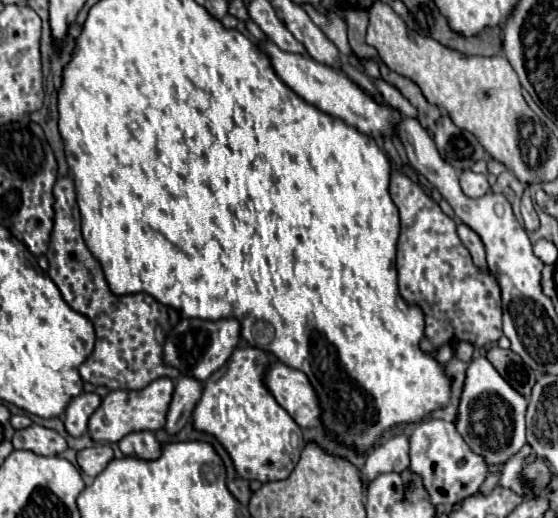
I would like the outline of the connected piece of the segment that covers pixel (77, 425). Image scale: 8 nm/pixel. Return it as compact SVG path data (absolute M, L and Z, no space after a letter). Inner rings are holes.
M82 393L78 397L74 397L66 409L66 417L64 417L64 425L66 431L72 437L80 437L86 433L88 429L88 419L90 415L100 407L102 397L98 397L96 393Z

